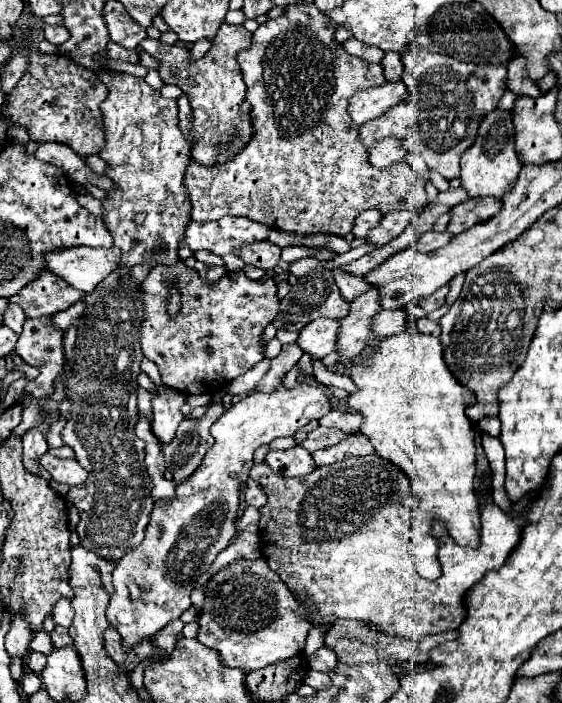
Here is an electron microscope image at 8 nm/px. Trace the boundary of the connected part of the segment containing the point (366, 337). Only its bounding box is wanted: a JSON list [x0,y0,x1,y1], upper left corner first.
[337,286,381,362]

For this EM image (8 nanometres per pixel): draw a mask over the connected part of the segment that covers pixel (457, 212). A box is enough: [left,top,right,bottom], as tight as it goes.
[447,198,501,234]

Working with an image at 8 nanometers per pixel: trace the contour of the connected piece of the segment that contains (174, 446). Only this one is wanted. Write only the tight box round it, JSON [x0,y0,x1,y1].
[165,390,223,484]

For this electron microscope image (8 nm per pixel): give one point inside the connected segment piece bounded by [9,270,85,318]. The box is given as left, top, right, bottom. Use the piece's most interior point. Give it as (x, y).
(46, 295)

